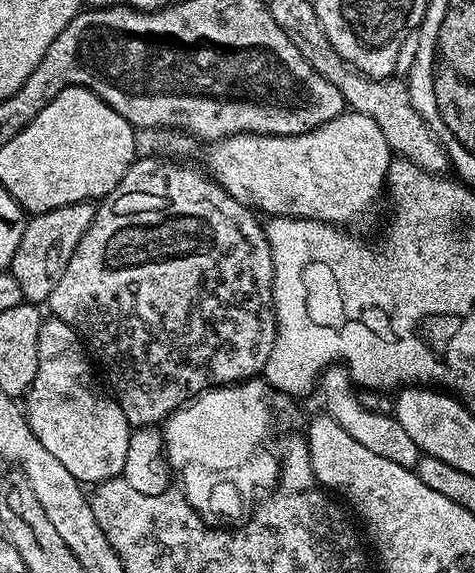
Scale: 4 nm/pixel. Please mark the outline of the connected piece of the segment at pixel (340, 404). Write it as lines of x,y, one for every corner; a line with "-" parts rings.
334,364
322,373
319,379
319,394
325,397
324,409
329,413
344,430
351,432
359,444
365,445
368,450
375,452
378,456
384,456
386,460
391,460
400,466
416,467
418,458
422,457
420,448
407,436
403,424
397,422
392,413
380,414
377,410
368,410
363,403
357,399
358,391
355,383
349,376
349,371
344,365

